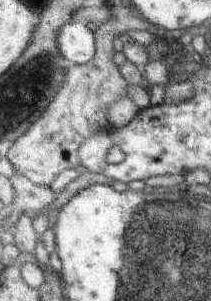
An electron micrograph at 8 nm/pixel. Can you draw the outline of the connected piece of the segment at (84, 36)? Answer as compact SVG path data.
M84 22L62 24L56 41L62 57L70 64L88 63L95 56L95 37Z

